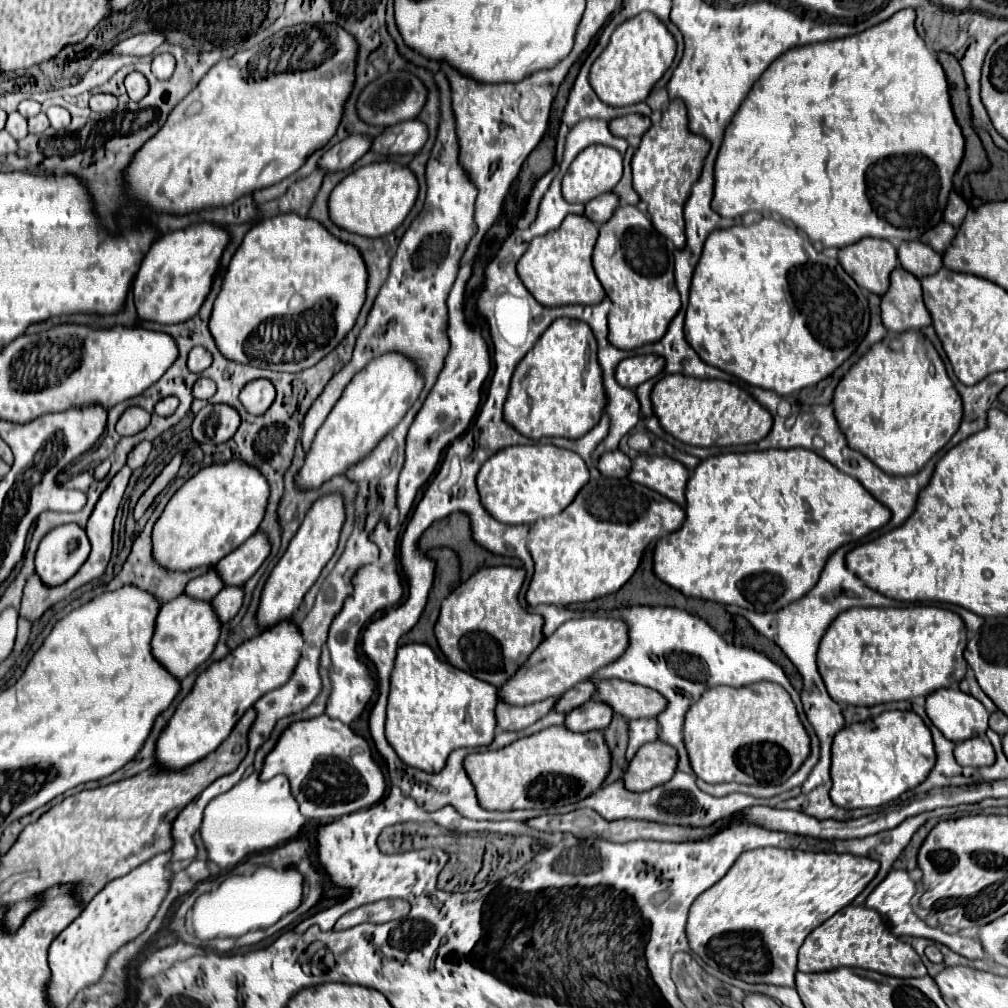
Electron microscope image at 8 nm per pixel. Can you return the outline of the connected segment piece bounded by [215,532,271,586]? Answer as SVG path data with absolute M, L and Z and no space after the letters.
M257 532L245 544L241 544L241 548L225 556L215 568L223 578L225 586L245 584L259 570L259 566L267 560L269 554L271 554L271 542L267 534Z

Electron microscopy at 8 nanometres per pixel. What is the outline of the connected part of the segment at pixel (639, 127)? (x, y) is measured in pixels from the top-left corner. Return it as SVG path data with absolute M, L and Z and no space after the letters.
M627 114L609 122L609 130L619 138L626 138L628 147L633 147L635 151L642 136L649 130L649 126L651 126L651 118L641 114Z

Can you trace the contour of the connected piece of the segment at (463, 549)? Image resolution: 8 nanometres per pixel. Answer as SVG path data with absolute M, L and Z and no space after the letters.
M465 512L449 514L445 520L435 522L423 536L421 536L421 550L431 550L437 546L447 546L455 550L461 558L461 580L467 580L483 566L497 566L497 564L511 564L511 558L491 554L483 546L473 540L471 534L471 520Z

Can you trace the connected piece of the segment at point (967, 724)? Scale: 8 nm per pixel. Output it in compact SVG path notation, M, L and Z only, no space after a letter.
M941 688L929 694L925 708L931 722L951 742L963 742L967 738L981 736L989 728L989 714L985 706L959 688Z

